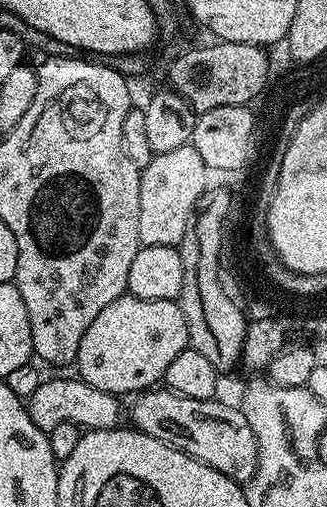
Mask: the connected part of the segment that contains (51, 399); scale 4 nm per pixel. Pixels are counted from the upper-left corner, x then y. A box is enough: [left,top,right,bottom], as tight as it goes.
[27,376,122,435]

